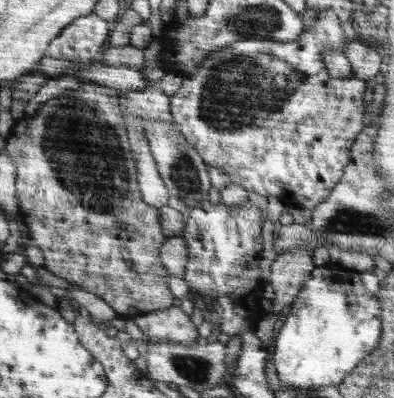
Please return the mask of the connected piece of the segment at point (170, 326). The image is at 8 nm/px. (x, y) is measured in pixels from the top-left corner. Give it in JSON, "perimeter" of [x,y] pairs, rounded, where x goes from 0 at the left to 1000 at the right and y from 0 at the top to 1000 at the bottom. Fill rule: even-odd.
{"perimeter":[[[454,769],[376,784],[343,796],[343,804],[376,854],[487,864],[505,847],[500,822],[485,807],[485,796]]]}

